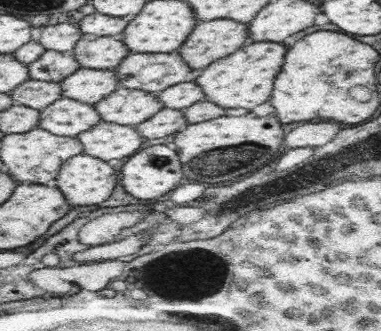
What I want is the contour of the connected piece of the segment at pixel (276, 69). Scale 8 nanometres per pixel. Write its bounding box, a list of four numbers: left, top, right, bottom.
[195,42,289,111]

